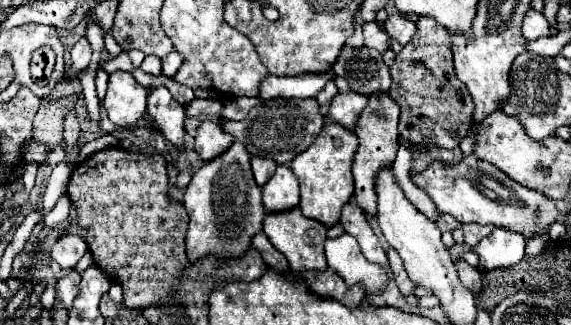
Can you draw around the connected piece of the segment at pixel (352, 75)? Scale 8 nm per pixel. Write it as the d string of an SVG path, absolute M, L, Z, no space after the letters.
M344 47L334 63L334 73L344 77L352 91L360 95L372 95L376 91L388 91L392 79L382 61L382 53L370 47Z

